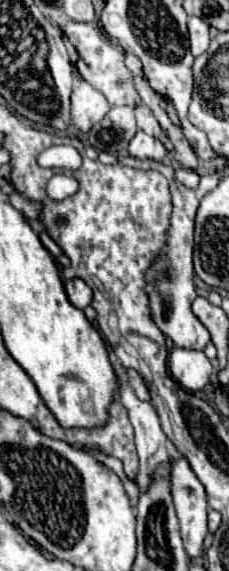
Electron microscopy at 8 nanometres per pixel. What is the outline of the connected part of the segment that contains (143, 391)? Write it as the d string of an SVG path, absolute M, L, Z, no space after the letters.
M128 369L128 371L126 371L126 375L128 375L130 387L134 389L136 397L138 397L140 401L150 401L150 395L148 395L148 387L146 387L146 383L142 381L142 377L138 375L138 371L134 371L134 369Z

